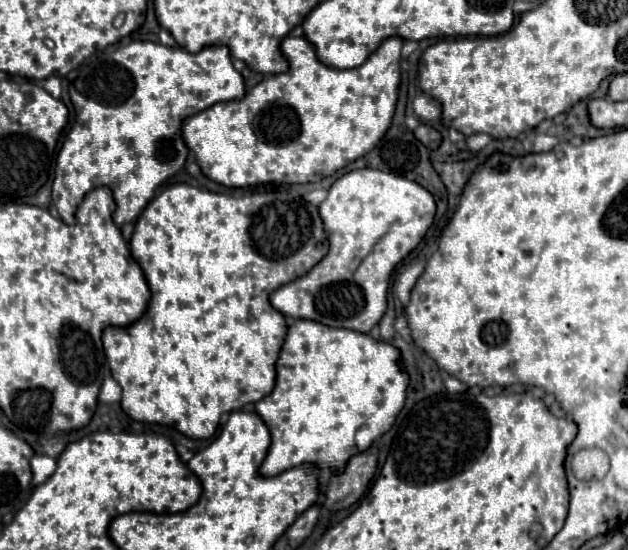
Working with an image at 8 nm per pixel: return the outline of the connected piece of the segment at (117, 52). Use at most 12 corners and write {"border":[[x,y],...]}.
{"border":[[132,41],[70,85],[52,203],[108,185],[134,223],[182,121],[242,99],[228,47]]}

